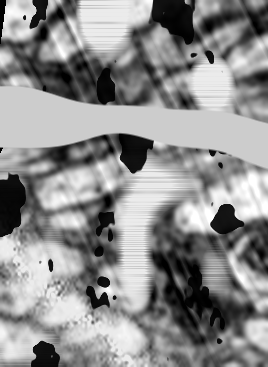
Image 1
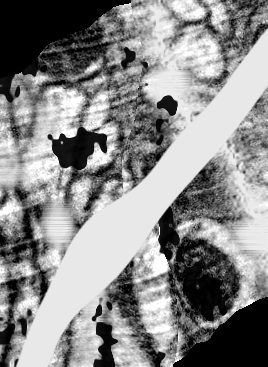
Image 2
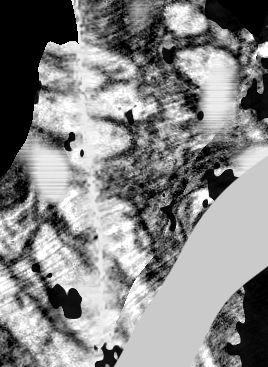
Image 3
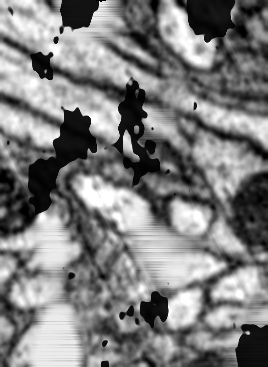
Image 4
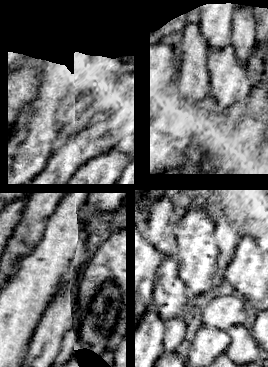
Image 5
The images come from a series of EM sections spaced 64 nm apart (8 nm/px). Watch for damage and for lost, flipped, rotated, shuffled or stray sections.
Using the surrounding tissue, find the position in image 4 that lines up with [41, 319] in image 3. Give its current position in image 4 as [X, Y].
[155, 102]

